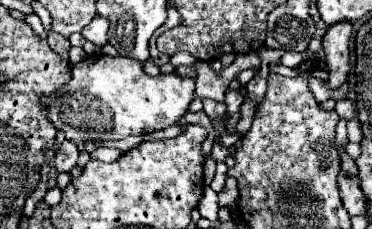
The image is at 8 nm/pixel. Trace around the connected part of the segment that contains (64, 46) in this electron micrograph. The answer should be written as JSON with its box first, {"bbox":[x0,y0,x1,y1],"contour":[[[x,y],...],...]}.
{"bbox":[47,31,69,61],"contour":[[[51,31],[49,33],[49,37],[47,37],[47,43],[49,43],[49,47],[55,51],[55,53],[59,53],[63,59],[67,59],[69,61],[69,39],[67,37],[61,37],[61,35],[57,35],[55,31]]]}

